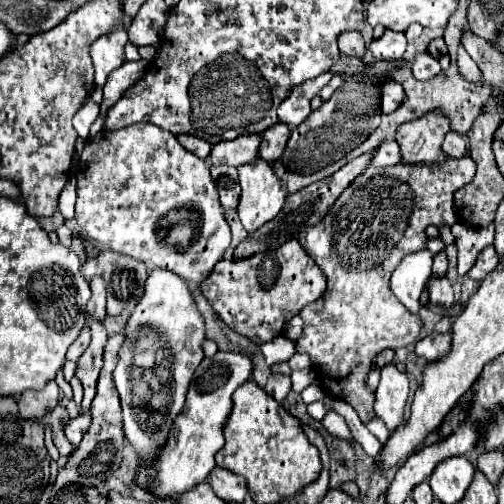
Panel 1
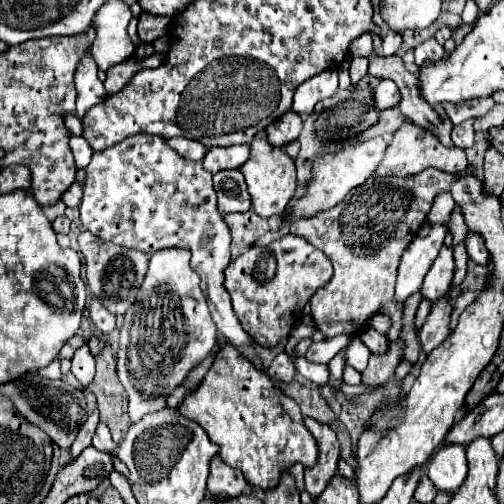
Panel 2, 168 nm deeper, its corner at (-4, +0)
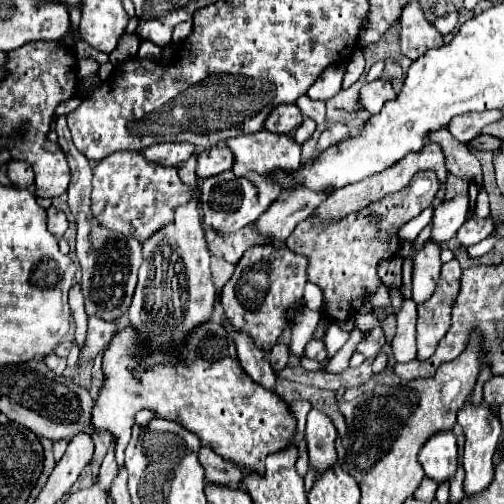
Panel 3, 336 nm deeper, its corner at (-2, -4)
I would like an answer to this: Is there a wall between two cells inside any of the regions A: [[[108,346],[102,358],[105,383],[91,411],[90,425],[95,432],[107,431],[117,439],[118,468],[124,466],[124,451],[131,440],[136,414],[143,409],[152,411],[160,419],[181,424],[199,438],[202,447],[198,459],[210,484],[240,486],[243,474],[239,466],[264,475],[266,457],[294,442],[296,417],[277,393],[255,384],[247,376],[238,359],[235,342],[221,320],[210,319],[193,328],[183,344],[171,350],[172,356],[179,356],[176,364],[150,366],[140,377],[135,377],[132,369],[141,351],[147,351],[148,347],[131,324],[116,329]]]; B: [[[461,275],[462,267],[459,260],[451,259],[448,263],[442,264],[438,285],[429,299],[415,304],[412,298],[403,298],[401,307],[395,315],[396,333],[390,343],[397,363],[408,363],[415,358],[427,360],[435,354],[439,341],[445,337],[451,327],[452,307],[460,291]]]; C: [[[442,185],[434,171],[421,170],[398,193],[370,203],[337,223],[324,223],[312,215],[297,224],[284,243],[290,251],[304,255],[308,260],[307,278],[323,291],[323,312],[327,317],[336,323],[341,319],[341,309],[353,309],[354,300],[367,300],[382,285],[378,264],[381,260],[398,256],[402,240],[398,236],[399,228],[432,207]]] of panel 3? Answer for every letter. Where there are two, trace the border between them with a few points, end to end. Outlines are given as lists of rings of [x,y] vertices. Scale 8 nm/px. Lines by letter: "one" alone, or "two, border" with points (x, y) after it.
A: two, border (202, 446), (206, 445), (212, 448), (224, 459), (230, 459), (238, 466)
B: two, border (417, 304), (415, 322), (416, 357)
C: one

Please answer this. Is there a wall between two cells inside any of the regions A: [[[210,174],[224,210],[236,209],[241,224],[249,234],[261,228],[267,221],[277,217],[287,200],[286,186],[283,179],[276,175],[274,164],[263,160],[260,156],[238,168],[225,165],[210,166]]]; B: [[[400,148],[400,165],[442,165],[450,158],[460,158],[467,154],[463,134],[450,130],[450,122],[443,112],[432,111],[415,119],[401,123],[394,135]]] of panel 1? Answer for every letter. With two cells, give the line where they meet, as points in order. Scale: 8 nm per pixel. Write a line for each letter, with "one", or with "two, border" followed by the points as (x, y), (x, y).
A: two, border (238, 168), (237, 182), (241, 192), (236, 208)
B: two, border (449, 129), (444, 135), (441, 144), (442, 150), (449, 158)

